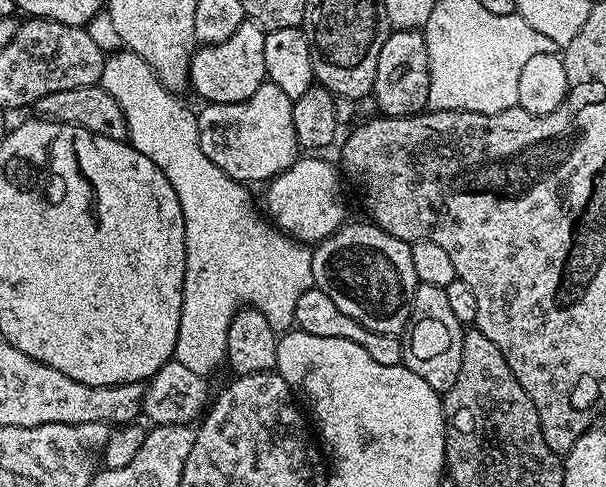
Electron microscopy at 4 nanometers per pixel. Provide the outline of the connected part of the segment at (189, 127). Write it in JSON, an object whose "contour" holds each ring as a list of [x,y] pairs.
{"contour":[[[127,49],[111,52],[105,58],[99,86],[104,87],[106,93],[110,93],[110,97],[118,101],[126,117],[127,142],[134,149],[138,149],[138,153],[150,157],[150,161],[154,161],[154,165],[162,169],[170,185],[174,185],[174,193],[178,193],[186,227],[186,275],[174,359],[175,362],[186,365],[186,369],[194,369],[194,373],[211,376],[211,371],[219,363],[225,362],[228,326],[242,307],[257,307],[277,333],[287,332],[295,324],[294,309],[298,305],[298,297],[302,297],[302,293],[306,293],[306,289],[314,285],[312,247],[296,242],[292,236],[279,231],[267,218],[259,219],[256,216],[256,207],[252,204],[251,193],[248,192],[251,190],[245,184],[222,173],[222,169],[218,169],[218,165],[214,165],[214,161],[210,161],[210,157],[202,153],[198,141],[197,112],[191,111],[180,100],[183,98],[179,94],[167,88],[142,57]]]}

